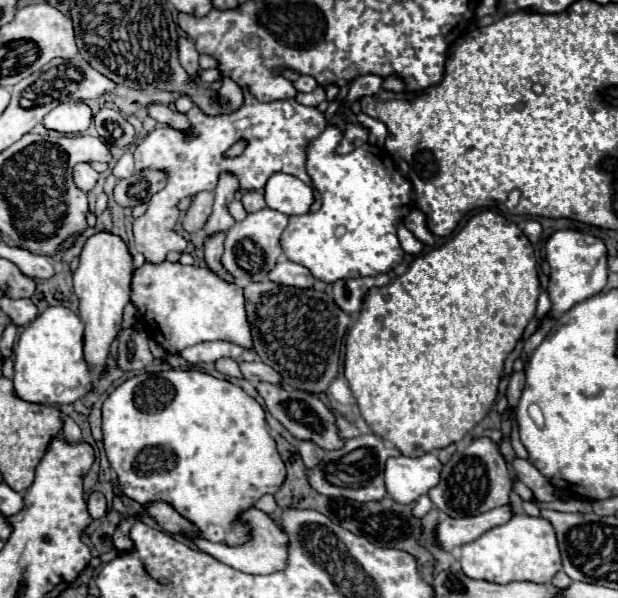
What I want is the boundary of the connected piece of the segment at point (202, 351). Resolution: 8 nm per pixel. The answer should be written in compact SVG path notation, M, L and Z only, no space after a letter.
M201 342L179 352L179 356L183 356L191 364L209 364L223 356L237 360L241 354L243 354L243 348L231 342Z

